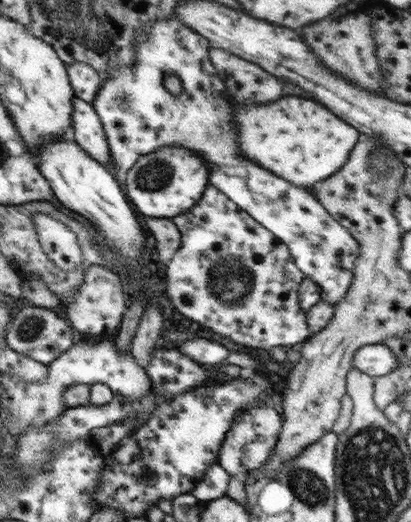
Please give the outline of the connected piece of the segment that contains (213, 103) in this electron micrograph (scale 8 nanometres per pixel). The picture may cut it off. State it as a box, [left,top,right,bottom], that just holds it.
[92,16,359,305]

